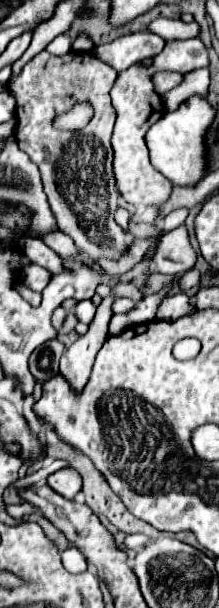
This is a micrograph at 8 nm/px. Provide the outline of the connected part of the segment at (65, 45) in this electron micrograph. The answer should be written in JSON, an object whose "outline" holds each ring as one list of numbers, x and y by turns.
{"outline":[[59,35,45,47,45,51,49,51,51,55,65,55,71,51,71,39,67,35]]}

